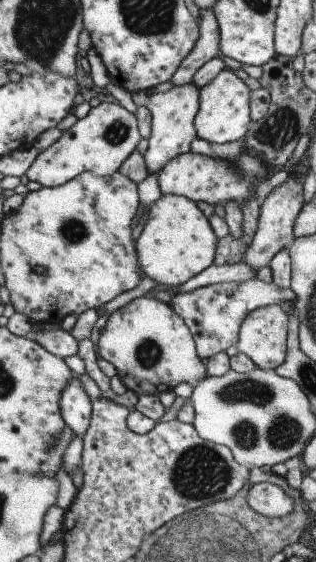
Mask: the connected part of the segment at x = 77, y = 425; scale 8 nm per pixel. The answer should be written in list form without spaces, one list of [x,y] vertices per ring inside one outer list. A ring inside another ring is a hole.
[[[77,374],[61,394],[60,410],[66,427],[74,433],[73,437],[83,438],[90,426],[92,403],[81,387]]]

